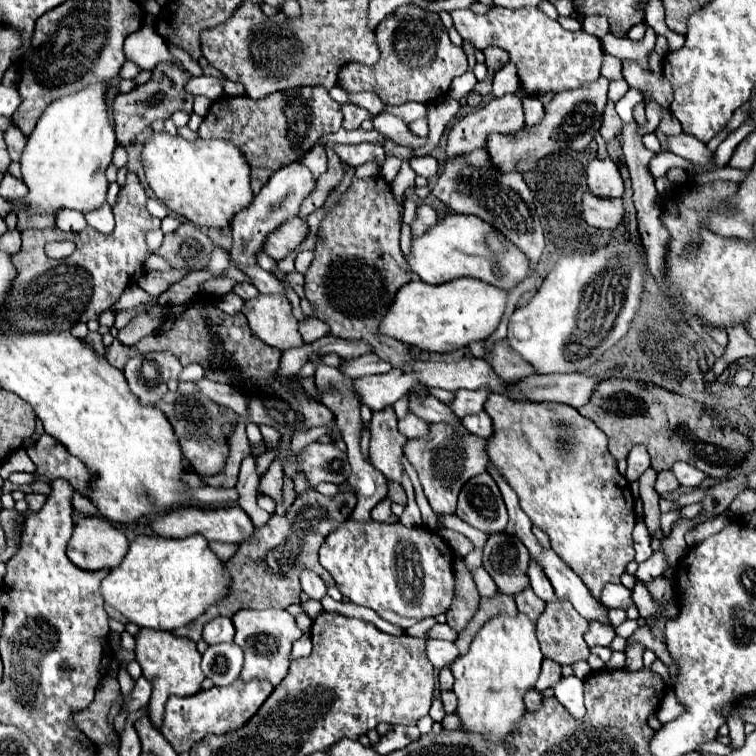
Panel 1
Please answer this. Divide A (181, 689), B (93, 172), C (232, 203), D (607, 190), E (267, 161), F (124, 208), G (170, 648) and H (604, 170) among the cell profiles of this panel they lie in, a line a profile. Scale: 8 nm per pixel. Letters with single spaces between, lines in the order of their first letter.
A G
B
C
D H
E
F

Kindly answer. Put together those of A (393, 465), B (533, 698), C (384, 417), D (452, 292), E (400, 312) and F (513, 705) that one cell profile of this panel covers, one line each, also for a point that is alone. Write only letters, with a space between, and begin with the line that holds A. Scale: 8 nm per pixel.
A C
B
D E
F

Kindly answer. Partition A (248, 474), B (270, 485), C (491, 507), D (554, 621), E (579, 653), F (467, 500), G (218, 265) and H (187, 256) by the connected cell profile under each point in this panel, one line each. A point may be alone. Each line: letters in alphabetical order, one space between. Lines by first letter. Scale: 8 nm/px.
A
B
C F
D E
G
H

